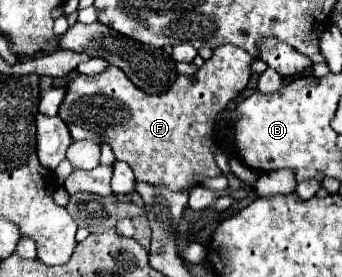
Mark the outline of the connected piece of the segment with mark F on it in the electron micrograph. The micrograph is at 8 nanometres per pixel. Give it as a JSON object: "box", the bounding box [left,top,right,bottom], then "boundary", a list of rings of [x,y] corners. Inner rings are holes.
{"box":[58,45,252,191],"boundary":[[[222,45],[196,75],[178,75],[162,95],[148,95],[138,89],[122,69],[108,67],[98,77],[76,77],[66,91],[58,115],[68,125],[74,141],[88,139],[110,143],[118,161],[132,167],[136,181],[166,185],[170,191],[192,189],[222,171],[216,165],[214,125],[226,105],[248,85],[252,57],[234,45]]]}

